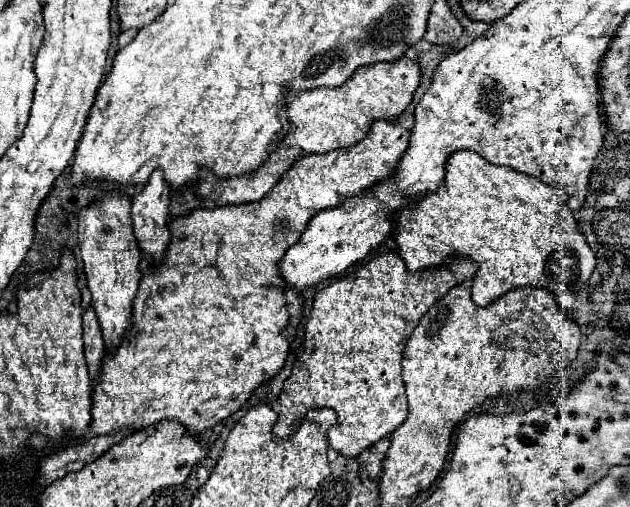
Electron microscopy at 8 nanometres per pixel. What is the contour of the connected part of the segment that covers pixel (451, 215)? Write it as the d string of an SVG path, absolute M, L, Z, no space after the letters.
M457 151L449 157L447 175L439 191L429 193L416 201L413 207L395 213L393 237L399 255L413 273L443 267L455 255L473 259L479 265L479 271L473 281L471 299L479 307L491 305L495 299L517 287L541 287L553 295L561 291L579 291L589 283L597 259L583 233L579 233L567 199L569 197L561 189L545 185L539 179L531 179L507 167L489 165L473 151Z

